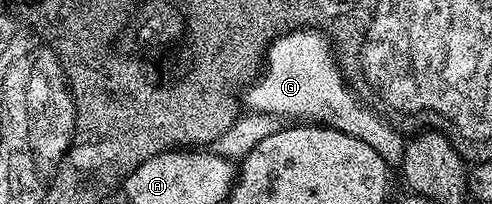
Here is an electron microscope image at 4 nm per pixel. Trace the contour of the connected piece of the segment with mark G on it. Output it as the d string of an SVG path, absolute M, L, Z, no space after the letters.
M305 29L278 36L268 47L262 74L249 82L246 90L243 102L246 107L248 102L249 112L289 115L292 121L311 121L336 128L350 133L350 137L358 137L358 141L366 141L389 165L398 165L404 160L405 136L352 90L328 40L319 31Z

